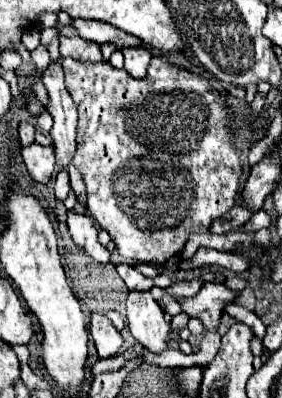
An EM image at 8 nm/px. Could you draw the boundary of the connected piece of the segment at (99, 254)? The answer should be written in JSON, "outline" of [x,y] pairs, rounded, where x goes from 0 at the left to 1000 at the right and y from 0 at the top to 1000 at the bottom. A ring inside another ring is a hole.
{"outline":[[[245,528],[238,568],[245,568],[245,588],[266,603],[266,613],[280,613],[344,658],[387,663],[394,638],[387,638],[387,628],[372,618],[358,618],[344,608],[344,563],[337,563],[337,553],[323,543],[266,538],[259,528]]]}

